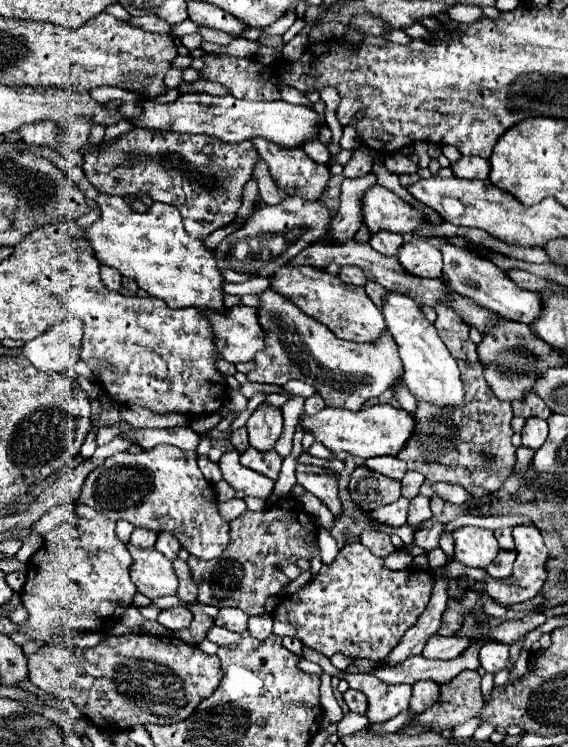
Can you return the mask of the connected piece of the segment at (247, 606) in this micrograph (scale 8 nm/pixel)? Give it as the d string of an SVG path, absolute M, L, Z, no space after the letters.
M272 507L260 513L246 511L240 519L232 521L232 541L220 557L212 561L188 557L188 565L198 583L198 601L214 607L238 607L246 615L266 613L266 597L278 595L288 583L288 577L280 571L278 563L296 563L298 559L310 561L312 549L318 549L318 527L314 519L306 511L304 519L292 517L294 513L282 507Z

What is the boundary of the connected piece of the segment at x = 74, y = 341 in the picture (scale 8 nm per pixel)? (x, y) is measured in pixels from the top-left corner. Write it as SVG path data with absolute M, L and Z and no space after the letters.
M68 319L24 343L22 355L40 371L66 371L80 361L80 341L82 323Z

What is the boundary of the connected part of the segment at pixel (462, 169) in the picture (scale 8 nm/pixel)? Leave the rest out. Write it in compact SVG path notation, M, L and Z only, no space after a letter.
M462 157L458 163L450 165L454 175L460 179L488 179L490 175L490 161L482 157Z

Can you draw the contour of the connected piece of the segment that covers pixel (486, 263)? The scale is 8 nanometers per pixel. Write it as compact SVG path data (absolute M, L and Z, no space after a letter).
M440 239L438 249L444 257L442 279L456 293L464 293L466 297L472 297L472 301L476 301L476 303L488 307L490 311L496 311L498 315L502 315L506 319L512 319L512 321L532 323L540 315L540 297L538 297L538 293L520 289L490 259L472 253L470 249L462 249L462 247L446 241L446 239Z

